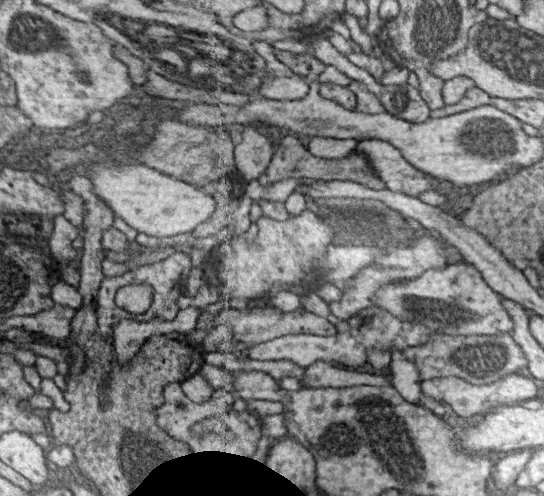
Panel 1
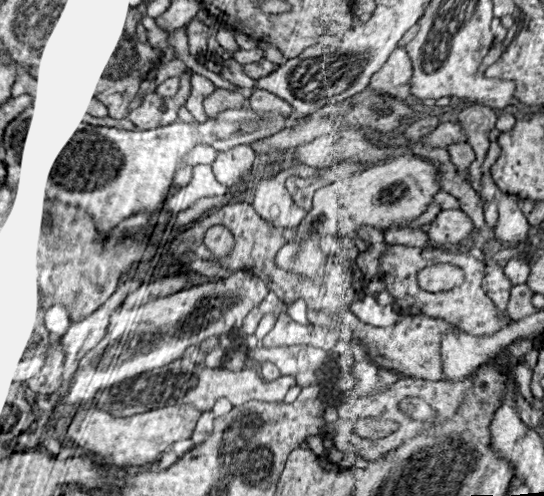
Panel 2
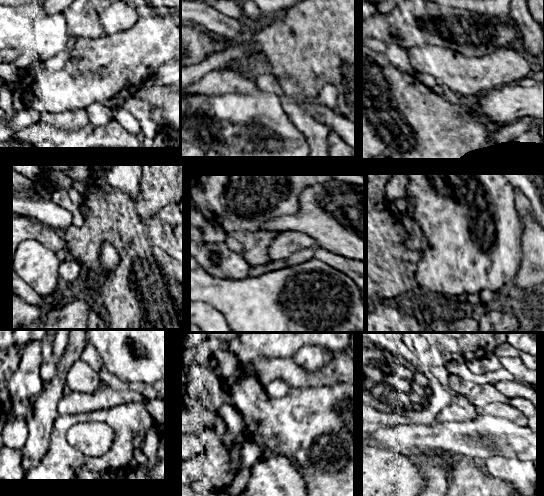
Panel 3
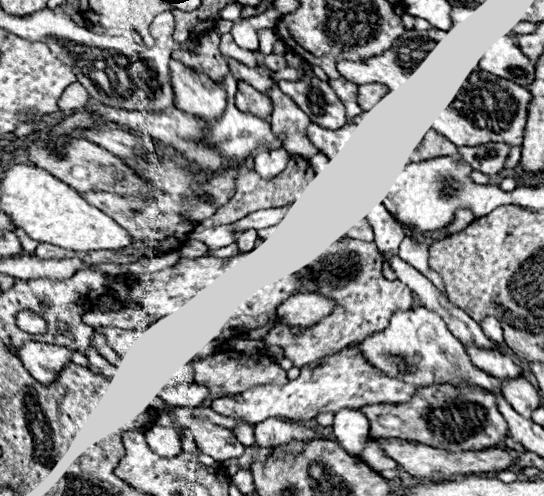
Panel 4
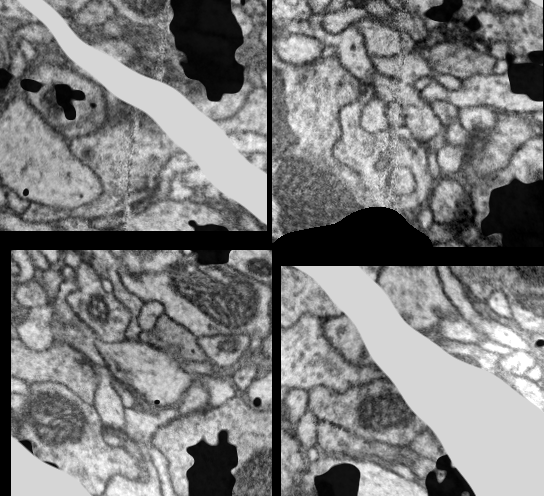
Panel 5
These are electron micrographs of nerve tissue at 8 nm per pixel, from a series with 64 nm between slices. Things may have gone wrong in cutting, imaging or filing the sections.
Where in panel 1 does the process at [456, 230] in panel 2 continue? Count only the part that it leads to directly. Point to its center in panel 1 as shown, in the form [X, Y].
[114, 239]

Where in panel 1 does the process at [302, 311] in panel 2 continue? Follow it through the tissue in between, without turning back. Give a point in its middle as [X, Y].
[286, 302]

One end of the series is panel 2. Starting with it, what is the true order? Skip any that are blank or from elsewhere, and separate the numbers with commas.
2, 3, 1, 4, 5

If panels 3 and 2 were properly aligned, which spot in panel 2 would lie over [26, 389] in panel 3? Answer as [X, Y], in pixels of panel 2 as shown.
[511, 232]

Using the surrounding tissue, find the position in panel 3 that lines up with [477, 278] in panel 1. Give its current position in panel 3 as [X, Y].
[277, 99]

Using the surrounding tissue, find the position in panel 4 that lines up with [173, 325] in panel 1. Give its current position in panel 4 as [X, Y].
[88, 347]

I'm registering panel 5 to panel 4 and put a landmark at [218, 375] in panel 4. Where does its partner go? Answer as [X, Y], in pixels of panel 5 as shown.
[432, 54]

